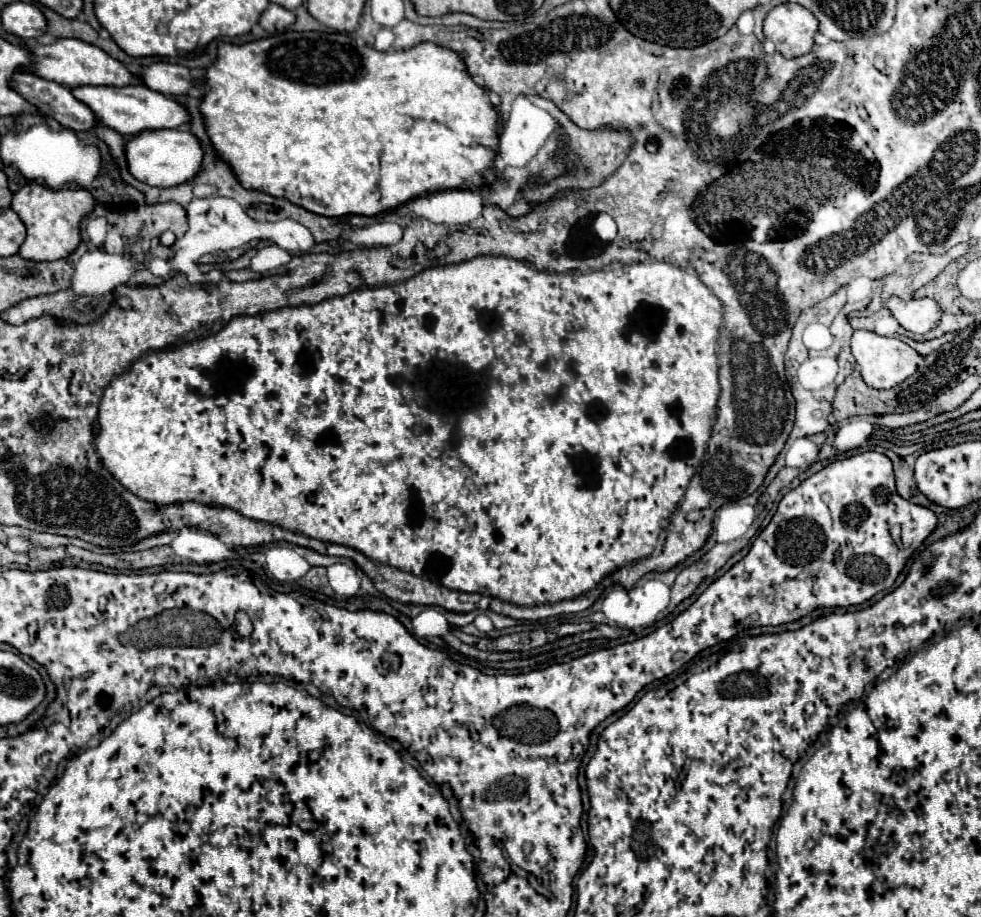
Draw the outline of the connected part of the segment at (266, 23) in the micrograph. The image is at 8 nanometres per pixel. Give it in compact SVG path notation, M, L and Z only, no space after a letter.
M271 4L259 18L261 28L265 28L269 34L273 32L283 32L287 30L291 24L295 22L295 12L279 6L279 4Z

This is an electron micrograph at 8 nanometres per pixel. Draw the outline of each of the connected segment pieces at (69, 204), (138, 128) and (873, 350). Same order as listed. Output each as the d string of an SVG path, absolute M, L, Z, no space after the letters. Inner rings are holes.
M37 182L25 184L15 192L11 208L19 214L23 224L27 226L27 238L19 250L19 256L33 262L53 262L67 258L81 244L81 220L93 212L95 200L89 190L51 190Z
M143 84L111 88L111 86L81 86L73 88L77 100L87 104L95 116L109 128L121 132L123 136L137 136L145 130L165 130L165 128L179 128L191 122L191 114L187 106L177 102L171 96L155 92Z
M855 330L851 336L851 352L857 360L859 372L871 388L893 388L917 370L917 352L899 338L885 338L869 330Z

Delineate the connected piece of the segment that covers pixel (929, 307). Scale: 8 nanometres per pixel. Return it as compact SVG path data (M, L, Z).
M897 296L889 298L887 310L893 314L893 318L909 332L913 334L925 334L941 318L941 308L931 298L913 298L913 300L901 300Z

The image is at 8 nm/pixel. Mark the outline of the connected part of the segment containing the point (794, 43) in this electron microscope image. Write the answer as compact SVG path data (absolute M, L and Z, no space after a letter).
M785 2L767 14L763 32L775 44L777 52L791 60L813 50L813 36L819 32L819 20L807 8Z

